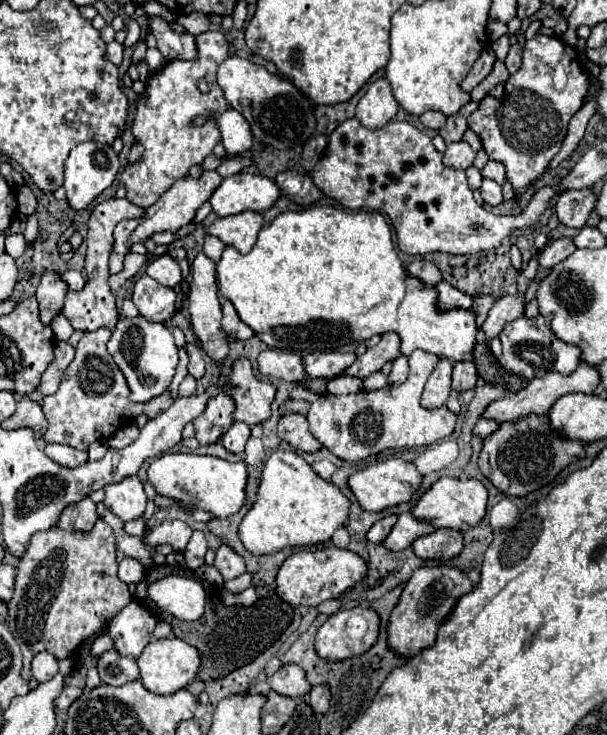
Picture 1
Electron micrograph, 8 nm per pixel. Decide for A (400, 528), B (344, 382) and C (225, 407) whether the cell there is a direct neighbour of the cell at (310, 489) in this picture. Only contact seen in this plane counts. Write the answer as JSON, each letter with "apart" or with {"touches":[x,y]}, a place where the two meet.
{"A":"apart","B":"apart","C":"apart"}

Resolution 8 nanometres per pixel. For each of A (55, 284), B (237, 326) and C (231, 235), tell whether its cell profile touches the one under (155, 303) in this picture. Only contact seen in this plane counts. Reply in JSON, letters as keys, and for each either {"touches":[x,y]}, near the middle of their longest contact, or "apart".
{"A":"apart","B":"apart","C":"apart"}

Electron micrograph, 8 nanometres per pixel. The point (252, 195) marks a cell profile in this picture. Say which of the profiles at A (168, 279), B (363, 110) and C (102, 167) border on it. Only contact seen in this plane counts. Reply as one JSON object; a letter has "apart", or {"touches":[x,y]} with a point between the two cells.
{"A":"apart","B":"apart","C":"apart"}

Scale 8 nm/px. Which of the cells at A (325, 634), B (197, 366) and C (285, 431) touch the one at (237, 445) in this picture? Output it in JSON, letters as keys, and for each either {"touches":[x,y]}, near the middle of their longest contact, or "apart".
{"A":"apart","B":"apart","C":"apart"}

